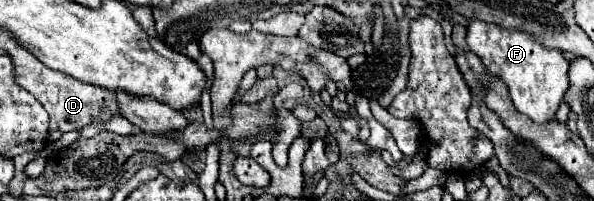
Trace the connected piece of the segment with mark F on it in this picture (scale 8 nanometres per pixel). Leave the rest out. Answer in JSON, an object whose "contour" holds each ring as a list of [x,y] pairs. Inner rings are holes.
{"contour":[[[471,19],[467,25],[467,45],[475,55],[481,57],[489,73],[503,79],[519,113],[525,113],[537,123],[545,123],[555,117],[555,111],[569,89],[569,61],[559,49],[547,49],[537,41],[535,35],[519,29],[505,29],[503,35],[489,33],[489,23],[475,19]]]}

